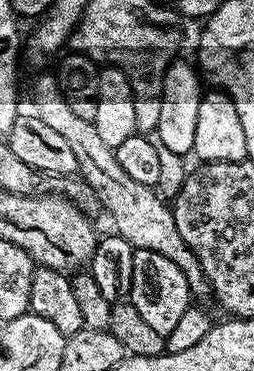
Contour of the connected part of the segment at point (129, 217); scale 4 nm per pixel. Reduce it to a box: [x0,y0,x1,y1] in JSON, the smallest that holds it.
[32,72,211,298]

